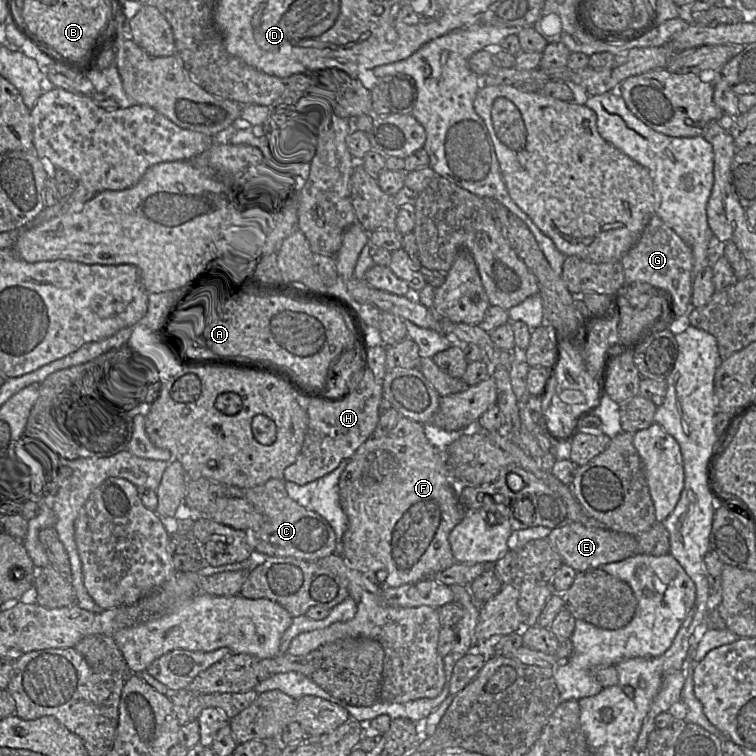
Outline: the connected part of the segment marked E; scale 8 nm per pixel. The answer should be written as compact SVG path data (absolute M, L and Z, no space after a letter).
M571 522L551 529L547 539L561 556L563 564L577 572L595 569L637 554L666 555L670 550L669 533L662 522L655 522L647 530L634 535L617 532L607 527L587 527L581 523Z

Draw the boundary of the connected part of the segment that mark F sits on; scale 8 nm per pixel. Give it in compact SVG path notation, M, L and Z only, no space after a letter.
M428 427L424 433L404 437L370 437L348 458L338 488L347 527L337 552L374 583L382 587L397 587L432 578L456 562L448 538L466 510L458 501L459 486L449 475L442 451L436 447L435 437Z

